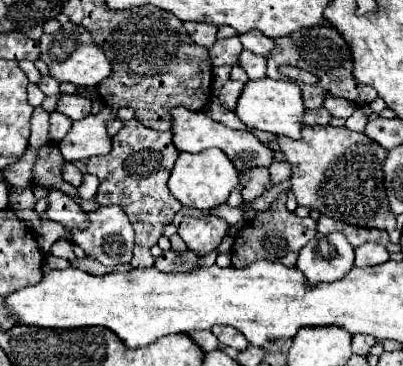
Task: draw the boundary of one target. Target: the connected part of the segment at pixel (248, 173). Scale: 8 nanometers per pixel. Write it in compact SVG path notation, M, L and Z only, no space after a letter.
M249 168L241 172L241 180L239 180L239 190L245 202L261 196L265 192L265 186L269 182L269 170L267 168Z

